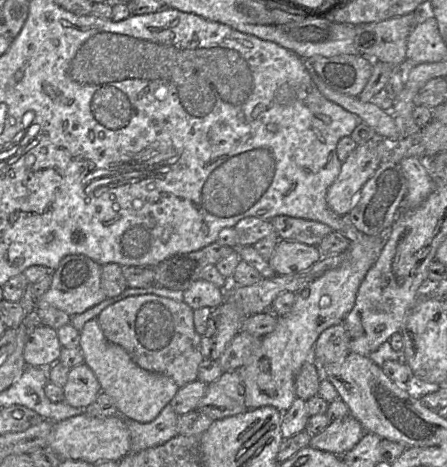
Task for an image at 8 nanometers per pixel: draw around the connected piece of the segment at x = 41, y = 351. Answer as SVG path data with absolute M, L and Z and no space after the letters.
M40 324L29 334L24 359L27 366L49 368L59 361L62 348L57 330Z

